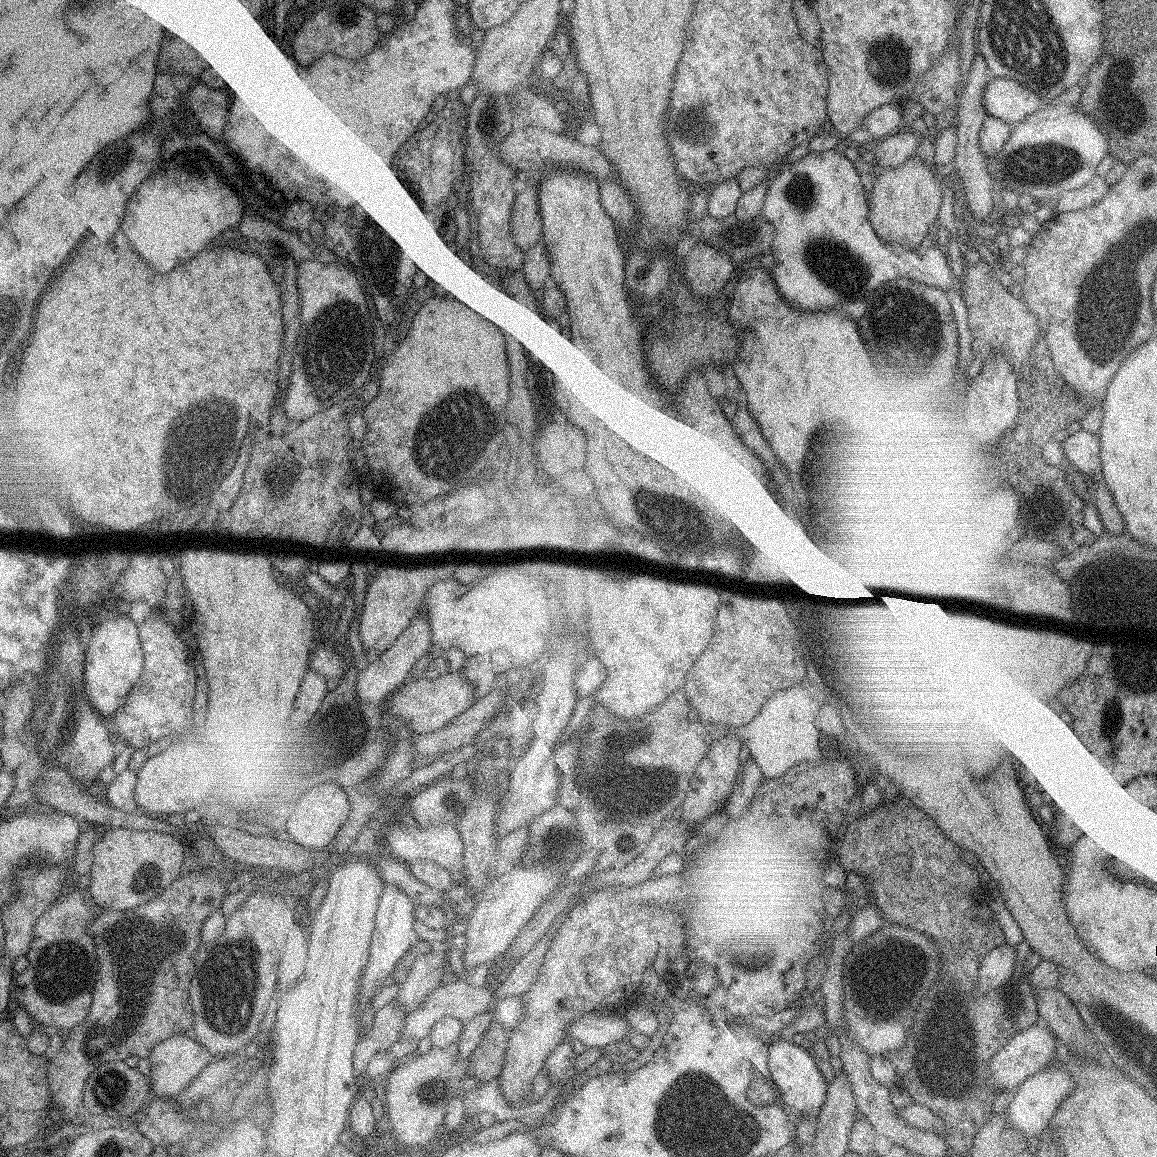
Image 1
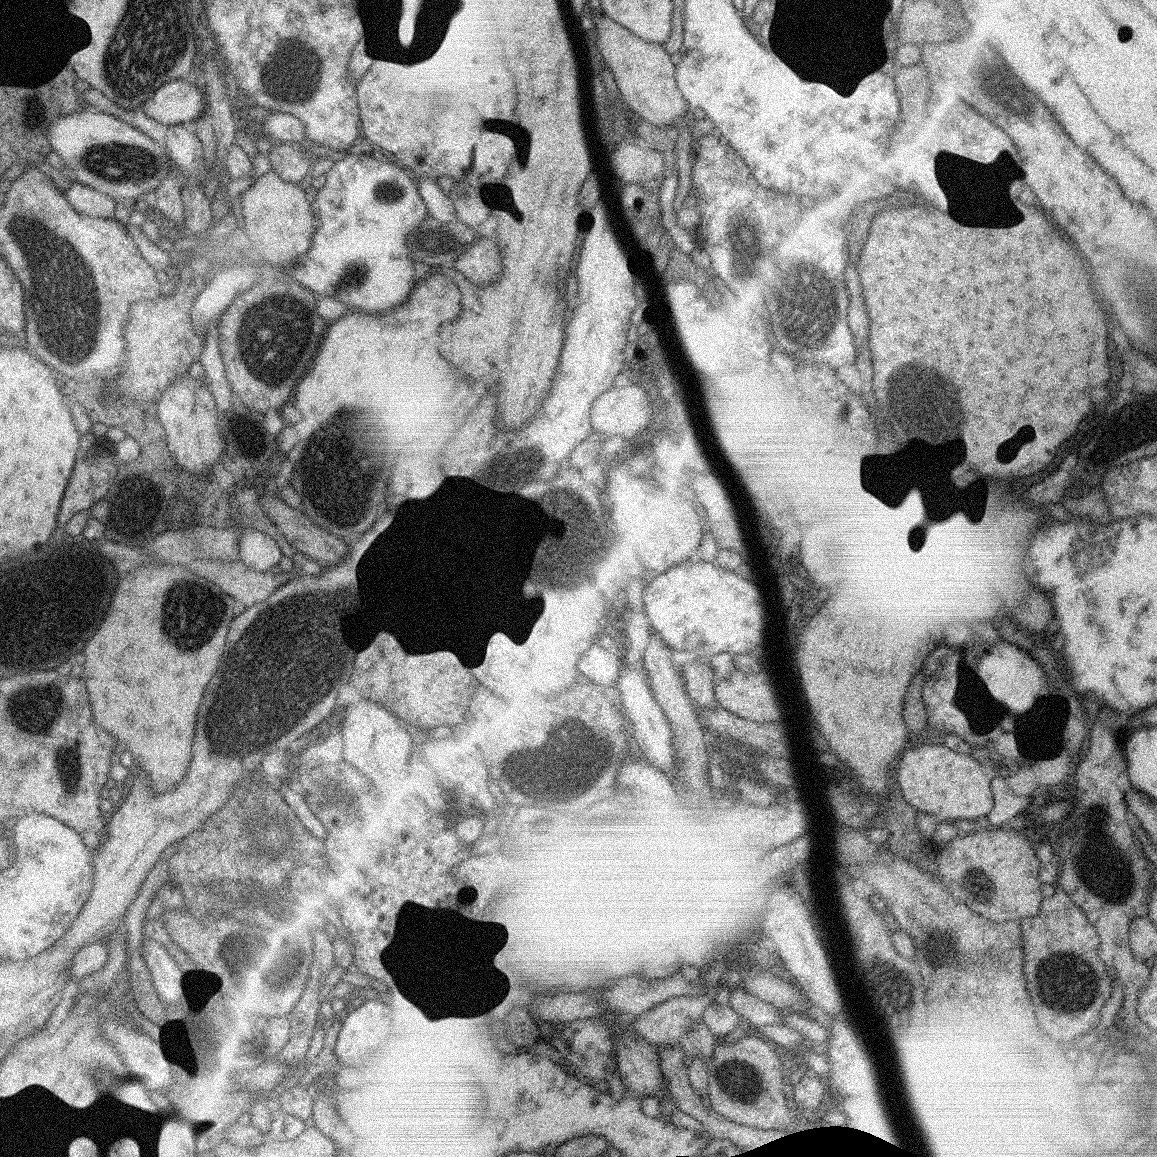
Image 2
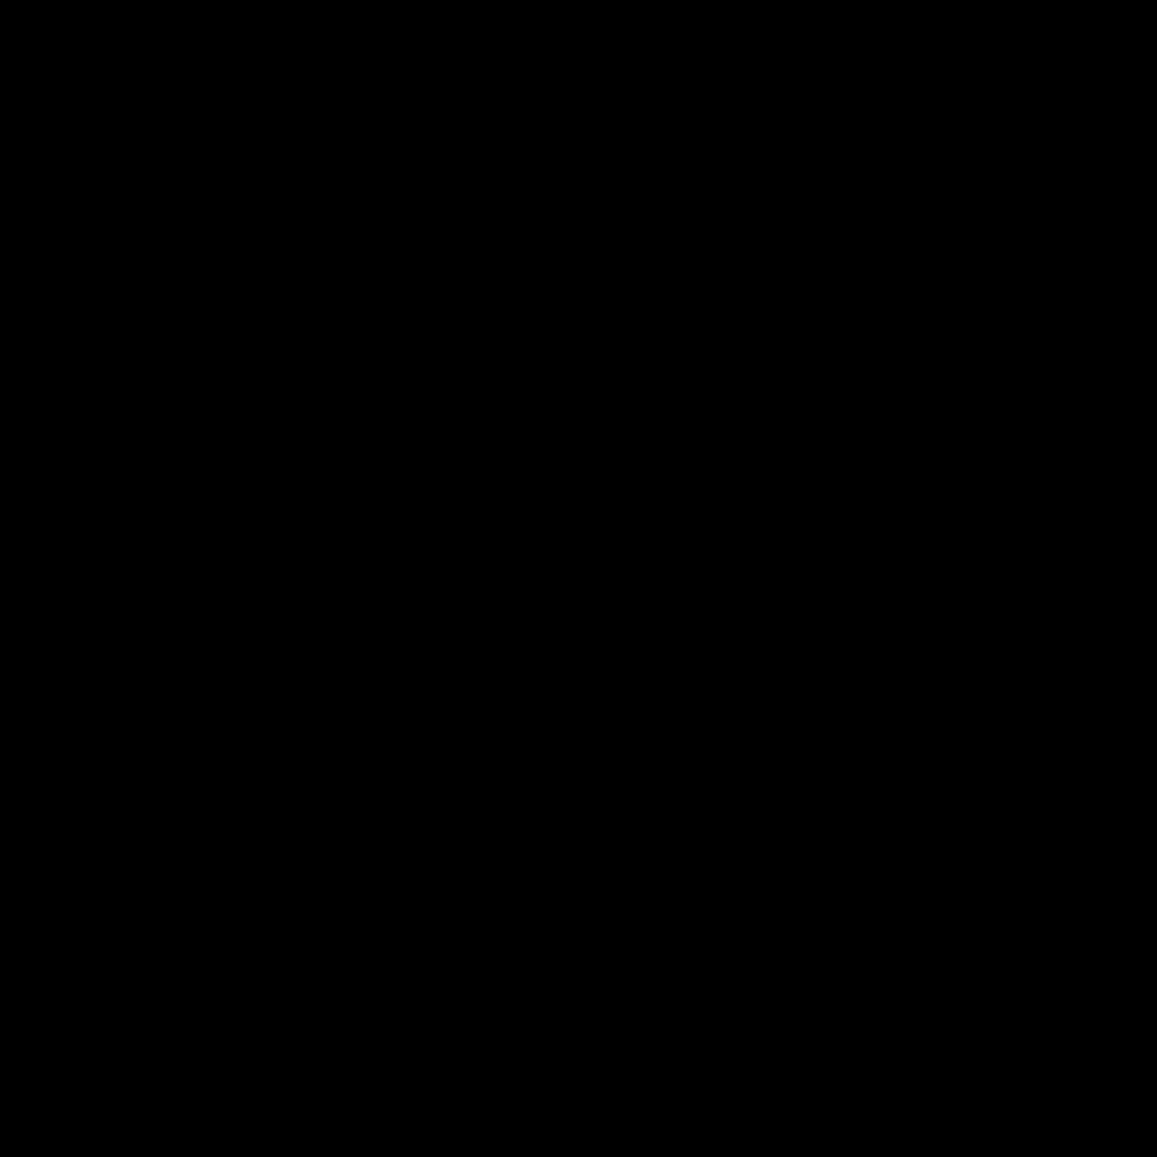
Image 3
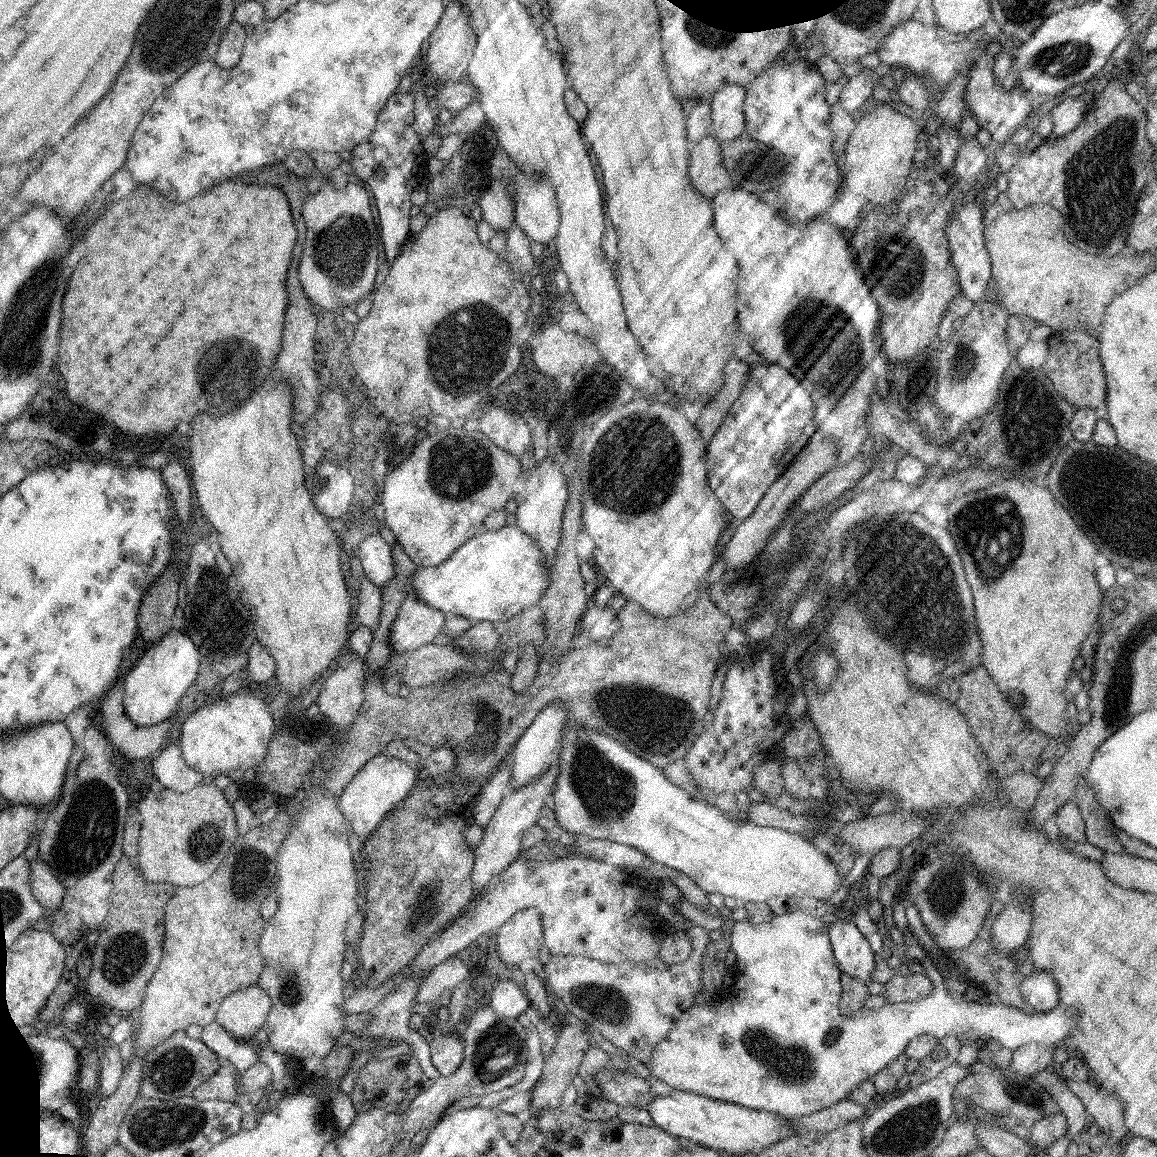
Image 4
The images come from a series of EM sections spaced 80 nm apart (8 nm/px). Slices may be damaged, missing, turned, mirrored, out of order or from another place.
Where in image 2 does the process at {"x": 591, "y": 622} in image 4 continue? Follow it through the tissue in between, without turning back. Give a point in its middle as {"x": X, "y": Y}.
{"x": 601, "y": 666}

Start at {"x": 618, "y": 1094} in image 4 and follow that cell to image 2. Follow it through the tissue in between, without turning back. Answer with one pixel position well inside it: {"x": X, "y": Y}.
{"x": 585, "y": 1147}

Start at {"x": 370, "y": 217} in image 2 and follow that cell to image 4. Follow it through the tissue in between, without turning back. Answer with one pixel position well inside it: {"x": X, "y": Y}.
{"x": 783, "y": 105}

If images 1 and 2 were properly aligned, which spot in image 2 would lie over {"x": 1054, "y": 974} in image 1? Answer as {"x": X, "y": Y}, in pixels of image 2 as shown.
{"x": 91, "y": 959}

